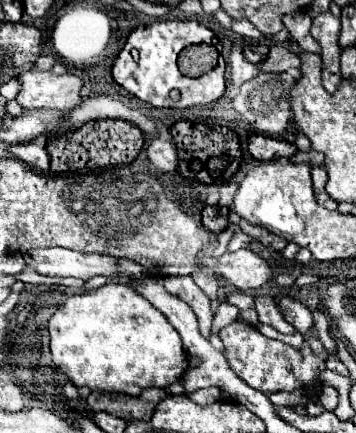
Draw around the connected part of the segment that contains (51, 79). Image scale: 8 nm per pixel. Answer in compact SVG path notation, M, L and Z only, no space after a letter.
M29 70L19 76L21 90L17 102L23 108L59 108L63 112L81 104L79 90L83 80L75 74L53 74L41 70Z

